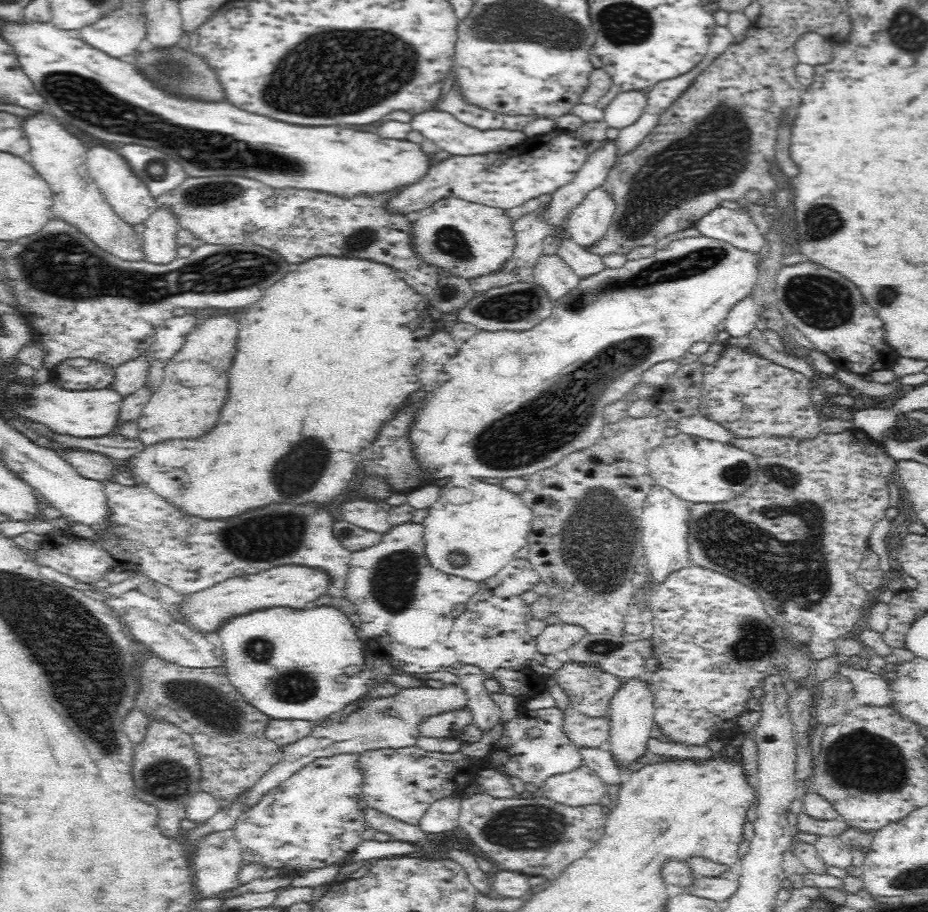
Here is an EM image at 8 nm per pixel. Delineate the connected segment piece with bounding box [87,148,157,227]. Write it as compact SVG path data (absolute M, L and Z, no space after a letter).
M92 148L87 154L87 171L99 188L102 199L111 212L114 213L122 223L132 227L133 225L143 224L156 208L157 200L150 197L146 187L140 182L127 167L127 164L120 159L117 154L104 150L104 148Z

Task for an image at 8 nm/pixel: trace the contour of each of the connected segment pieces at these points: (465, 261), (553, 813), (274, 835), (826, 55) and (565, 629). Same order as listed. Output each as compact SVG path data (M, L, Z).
M444 196L426 208L418 210L415 219L414 243L418 243L418 252L423 260L438 268L451 271L452 274L462 275L464 278L488 274L488 272L500 268L504 264L504 260L508 258L512 244L512 233L510 233L512 221L508 217L504 217L500 209L468 202L458 196Z
M477 789L468 794L460 794L457 826L466 830L466 834L474 841L477 854L494 865L527 876L538 875L553 879L563 871L565 865L580 858L602 836L605 820L606 814L599 804L566 806L539 795L494 798Z
M340 752L311 760L236 818L230 831L241 846L244 861L260 861L271 868L285 867L298 873L339 861L356 848L367 827L360 799L361 754Z
M803 34L795 41L796 63L822 66L834 58L832 42L818 34Z
M551 621L538 636L533 638L533 646L540 654L556 654L576 642L586 630L579 626Z

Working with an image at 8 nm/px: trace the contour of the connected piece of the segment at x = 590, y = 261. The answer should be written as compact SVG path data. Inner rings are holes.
M558 239L558 247L555 251L579 277L599 272L602 267L600 257L594 253L582 250L572 240Z

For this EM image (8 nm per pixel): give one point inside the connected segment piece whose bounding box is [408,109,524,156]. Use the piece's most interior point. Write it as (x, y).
(452, 137)

